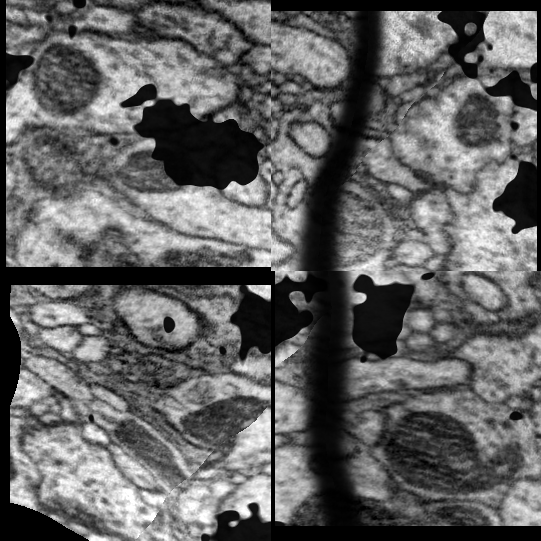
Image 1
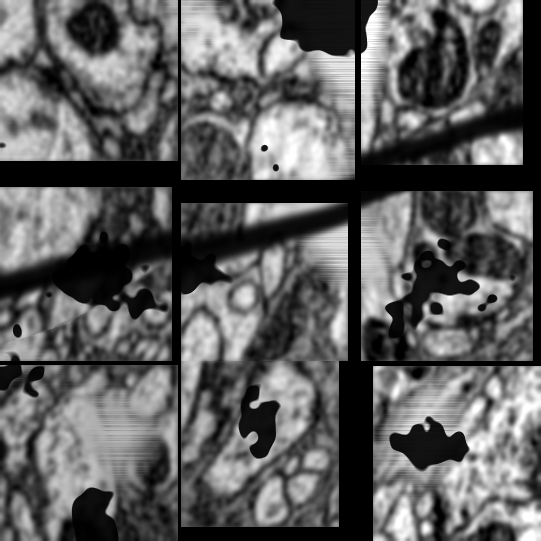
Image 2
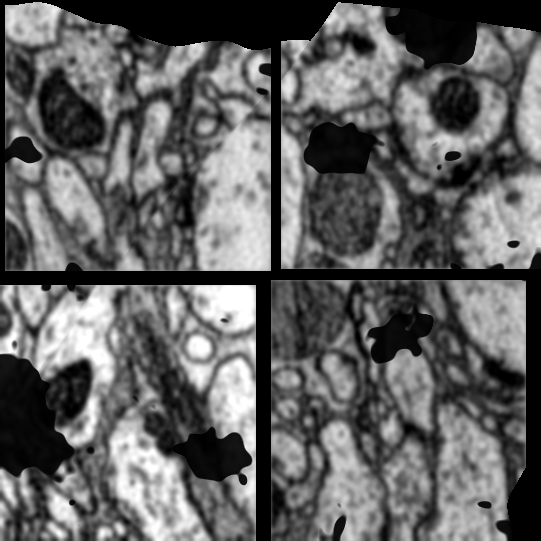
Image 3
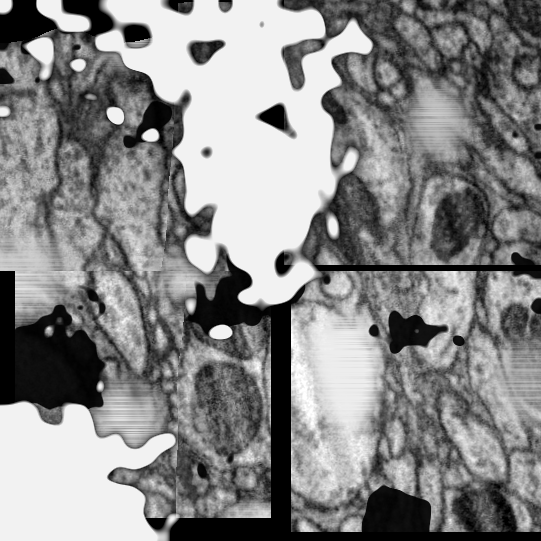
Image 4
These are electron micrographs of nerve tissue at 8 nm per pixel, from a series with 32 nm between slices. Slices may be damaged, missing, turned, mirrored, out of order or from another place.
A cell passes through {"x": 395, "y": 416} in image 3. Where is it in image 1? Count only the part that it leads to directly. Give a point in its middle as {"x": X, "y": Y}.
{"x": 266, "y": 60}

